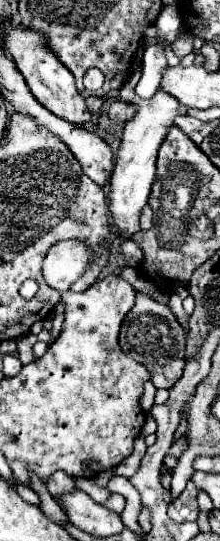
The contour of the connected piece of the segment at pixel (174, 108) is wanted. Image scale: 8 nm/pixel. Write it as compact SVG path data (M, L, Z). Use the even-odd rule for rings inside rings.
M136 70L128 82L119 91L119 97L128 103L133 103L137 107L137 115L125 123L121 147L117 151L115 159L115 169L109 179L109 213L113 219L113 227L117 229L121 239L131 239L139 231L139 213L143 205L149 199L151 185L155 181L155 161L157 161L157 151L159 145L163 143L163 137L167 135L169 127L173 125L173 119L179 113L187 113L185 105L179 105L171 95L157 91L151 99L141 99L134 93L132 78L140 78L140 71Z

